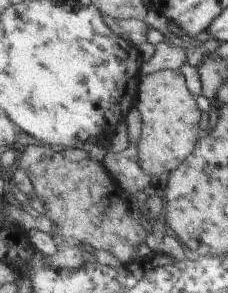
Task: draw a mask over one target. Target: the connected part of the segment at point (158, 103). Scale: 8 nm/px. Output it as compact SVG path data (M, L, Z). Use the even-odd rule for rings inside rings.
M161 70L141 77L138 97L137 106L141 110L145 123L142 137L138 143L138 162L151 175L170 173L190 157L198 146L199 140L205 136L203 111L199 109L199 99L196 99L195 91L191 91L191 87L187 87L187 75L182 75L175 70Z

